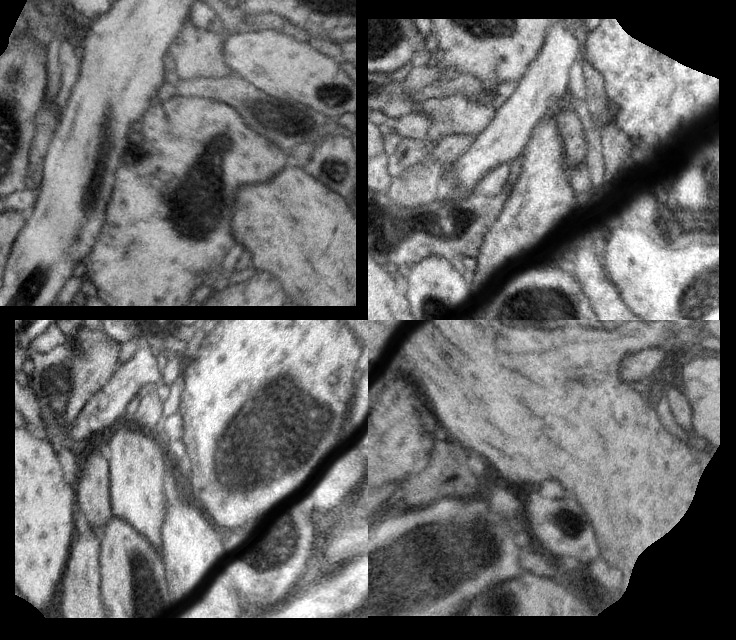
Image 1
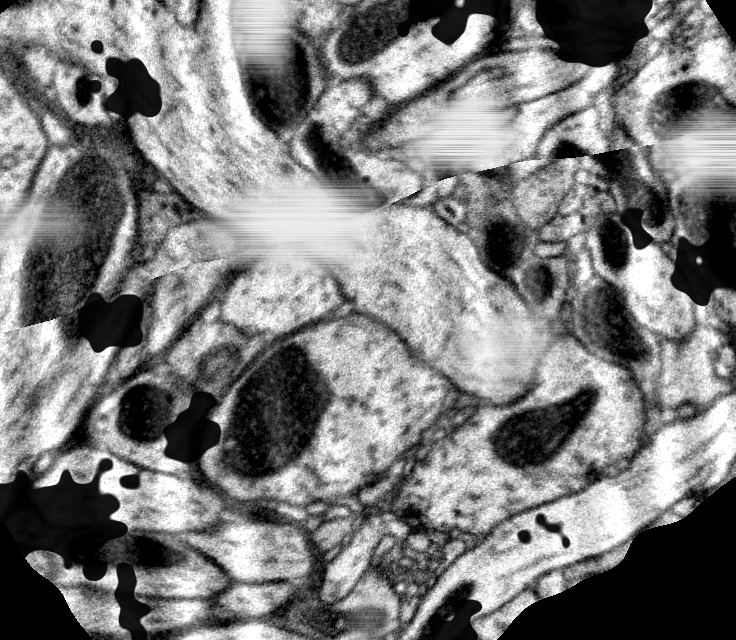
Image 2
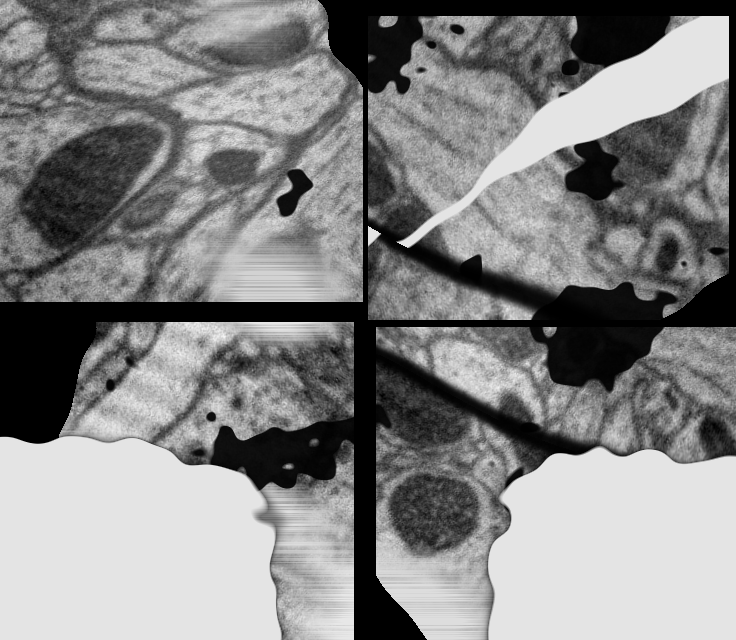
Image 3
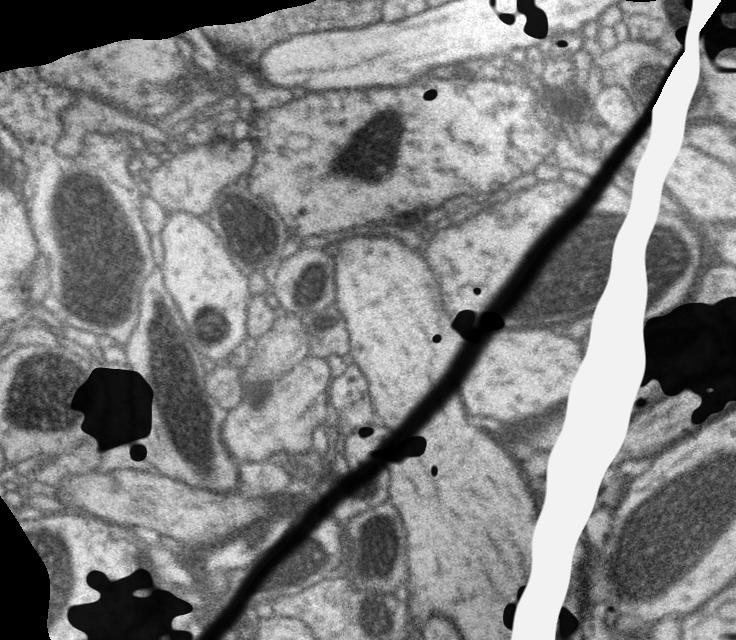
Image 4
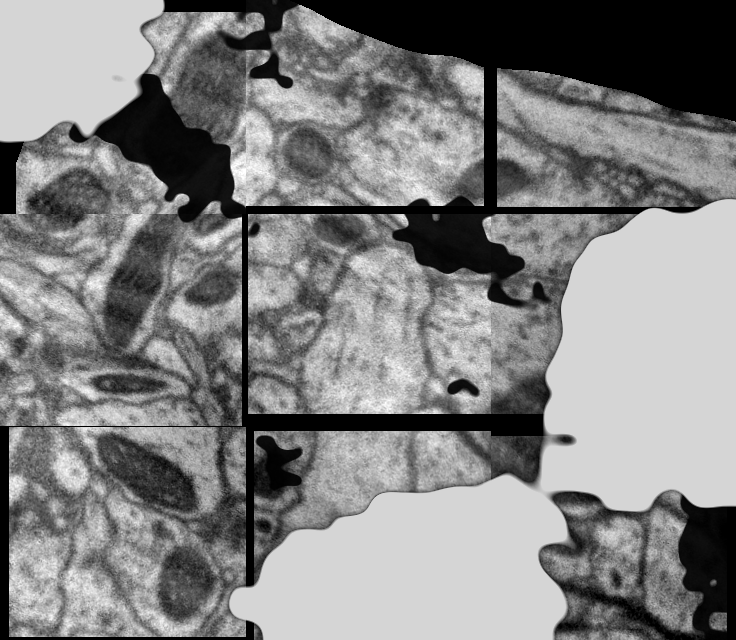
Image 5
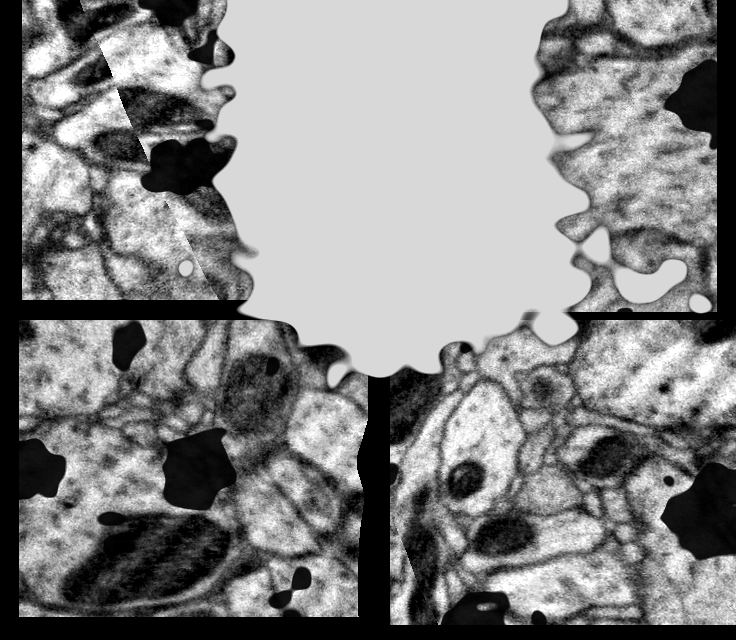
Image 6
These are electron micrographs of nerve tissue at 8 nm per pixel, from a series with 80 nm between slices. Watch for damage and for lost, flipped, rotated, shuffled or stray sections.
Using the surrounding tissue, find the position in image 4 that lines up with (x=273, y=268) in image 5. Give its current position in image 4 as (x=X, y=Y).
(x=300, y=359)

